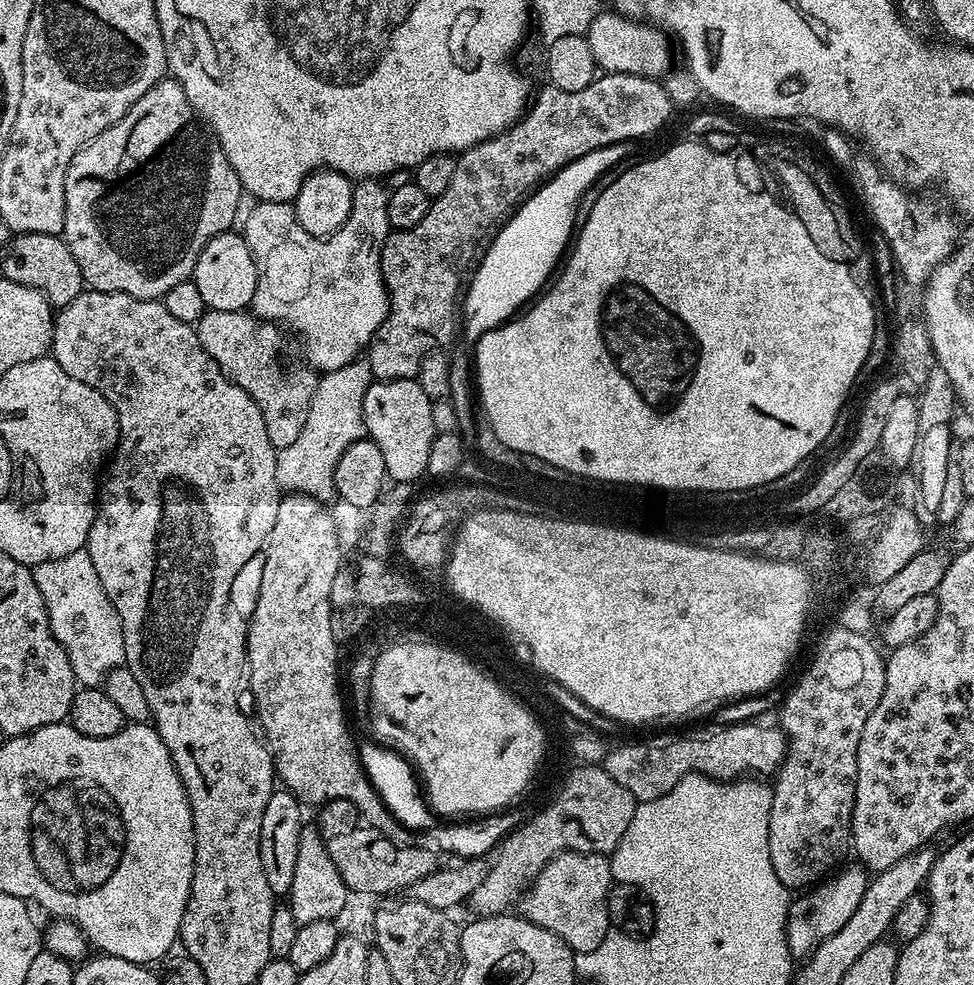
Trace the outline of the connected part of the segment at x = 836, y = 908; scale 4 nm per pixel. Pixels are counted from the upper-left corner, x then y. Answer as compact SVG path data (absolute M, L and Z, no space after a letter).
M853 865L841 867L806 893L799 895L802 897L798 900L791 901L787 916L787 946L795 959L806 958L826 938L837 933L861 904L870 878L866 868Z

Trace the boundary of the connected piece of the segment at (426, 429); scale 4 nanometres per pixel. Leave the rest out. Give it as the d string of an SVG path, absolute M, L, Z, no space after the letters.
M415 379L376 380L368 387L364 395L364 431L367 439L377 444L385 459L387 479L397 484L412 484L421 475L427 473L430 462L430 446L434 442L437 430L434 426L432 401L422 392Z

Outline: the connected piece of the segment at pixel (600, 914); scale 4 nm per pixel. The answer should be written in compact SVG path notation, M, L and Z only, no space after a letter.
M557 852L556 857L545 864L539 876L532 879L532 883L521 895L518 901L518 912L531 924L542 926L550 930L550 934L562 938L573 953L598 950L598 946L602 946L602 938L606 938L610 931L608 891L613 883L612 866L607 855L599 852Z

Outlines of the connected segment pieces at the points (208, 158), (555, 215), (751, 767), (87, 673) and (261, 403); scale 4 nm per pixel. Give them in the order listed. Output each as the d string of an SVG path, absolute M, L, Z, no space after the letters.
M171 78L160 80L150 90L146 90L146 94L142 94L142 98L138 98L138 102L130 106L130 110L121 120L114 122L114 126L102 130L98 138L94 138L84 145L78 154L74 154L66 170L64 185L66 186L66 210L62 238L68 243L70 254L74 254L74 262L78 262L82 270L85 285L98 292L130 294L139 300L160 300L166 294L166 290L178 286L178 282L189 280L198 262L198 254L202 254L206 242L232 228L234 209L238 207L238 198L242 191L238 174L234 174L234 166L230 166L218 138L196 115L180 83Z
M593 154L570 162L561 172L554 174L545 184L540 185L520 205L519 210L508 219L503 230L496 235L496 240L490 246L484 261L480 263L480 269L473 276L472 282L468 285L466 295L462 300L462 332L469 336L469 341L477 341L481 336L491 332L493 328L499 328L501 324L513 319L549 283L550 277L557 271L558 265L561 263L562 257L573 239L574 229L578 224L576 207L579 206L580 199L587 194L588 187L603 172L610 171L616 164L615 158L608 155L612 154Z
M747 722L740 724L720 725L709 723L709 728L700 728L697 732L684 732L681 736L652 736L645 744L624 744L621 748L613 747L605 757L602 767L604 771L618 782L618 786L626 786L637 802L662 798L682 779L691 772L699 772L711 776L713 780L731 782L755 774L760 778L768 778L775 773L788 750L788 742L779 727L767 728L762 722Z
M81 550L66 554L66 558L42 562L32 568L32 577L46 602L50 630L70 658L77 685L86 688L103 685L110 670L124 664L124 639L120 615L114 610L110 598L106 598L102 582L98 582L90 554Z
M213 308L204 311L202 318L194 327L198 334L198 342L202 342L202 350L206 350L206 354L210 354L214 362L218 362L222 374L230 378L230 382L242 386L242 390L246 390L246 394L254 398L258 410L262 410L262 418L266 422L270 442L279 450L297 440L298 434L302 434L302 426L306 426L306 414L314 398L318 372L307 363L299 364L294 357L284 353L284 336L280 333L283 331L271 320L261 320L259 316L248 310L235 312Z

